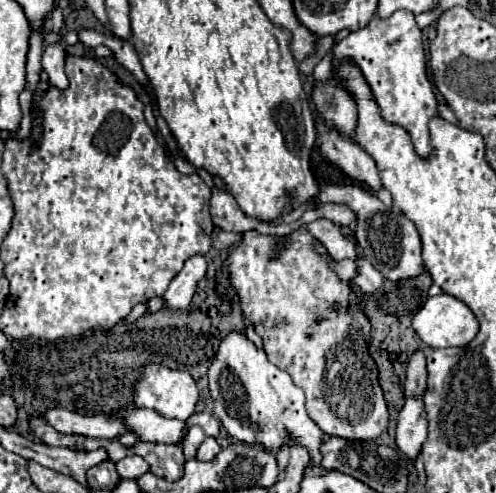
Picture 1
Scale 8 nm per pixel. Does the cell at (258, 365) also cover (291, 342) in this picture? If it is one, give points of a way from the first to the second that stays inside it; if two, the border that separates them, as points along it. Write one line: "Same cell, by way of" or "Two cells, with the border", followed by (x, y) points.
Two cells, with the border (262, 349), (265, 351), (269, 362), (287, 372), (293, 379), (293, 382), (303, 390), (309, 418), (315, 423)

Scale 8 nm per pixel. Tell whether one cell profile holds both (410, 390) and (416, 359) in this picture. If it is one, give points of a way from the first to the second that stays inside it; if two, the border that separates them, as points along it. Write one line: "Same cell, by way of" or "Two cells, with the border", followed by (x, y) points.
Same cell, by way of (413, 375)

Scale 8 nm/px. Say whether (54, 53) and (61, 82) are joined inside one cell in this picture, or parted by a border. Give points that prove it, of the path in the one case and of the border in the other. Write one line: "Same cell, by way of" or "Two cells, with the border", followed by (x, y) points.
Same cell, by way of (50, 67)

